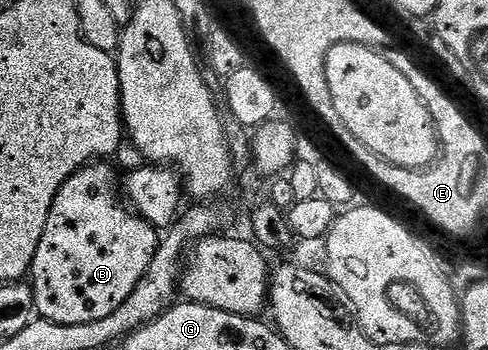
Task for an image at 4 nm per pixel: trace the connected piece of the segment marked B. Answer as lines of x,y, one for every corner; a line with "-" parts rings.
95,161
90,165
83,167
76,175
69,177
69,181
65,181
65,185
61,185
61,189
57,193
57,197
53,201
53,209
49,209
49,221
45,221
45,233
41,233
41,245
37,245
37,253
31,262
29,272
29,282
33,293
35,294
35,310
44,319
56,322
57,325
82,325
86,322
99,321
101,318
108,317
111,313
124,305
125,299
129,298
133,293
134,287
143,277
146,270
153,261
154,253
159,247
161,240
160,232
151,223
146,223
143,219
136,217
126,206
119,207
119,199
121,203
121,191
115,188
115,175
117,171
114,166
106,167
106,162

